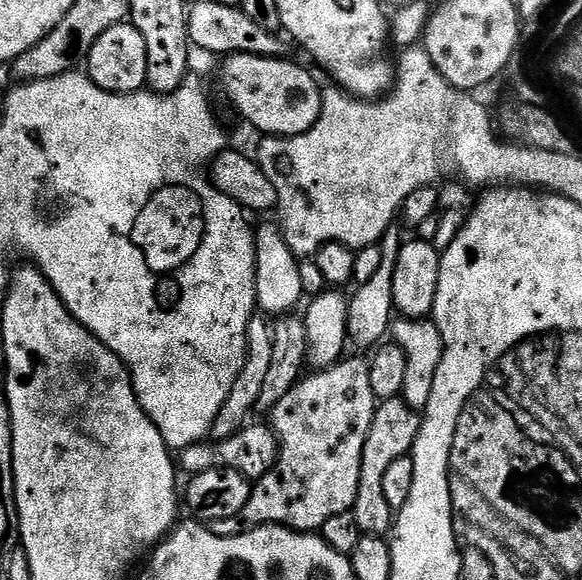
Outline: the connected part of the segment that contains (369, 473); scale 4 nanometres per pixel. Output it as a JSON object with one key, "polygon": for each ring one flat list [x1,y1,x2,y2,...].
{"polygon":[[401,396,383,398,375,405,372,428,368,428,368,440,364,440,364,460,360,462,360,488,356,492,356,504,352,513,360,524,363,534,391,533,396,521,396,512,384,496,384,475,388,468,413,451,414,441,422,427,419,411,414,410]]}

